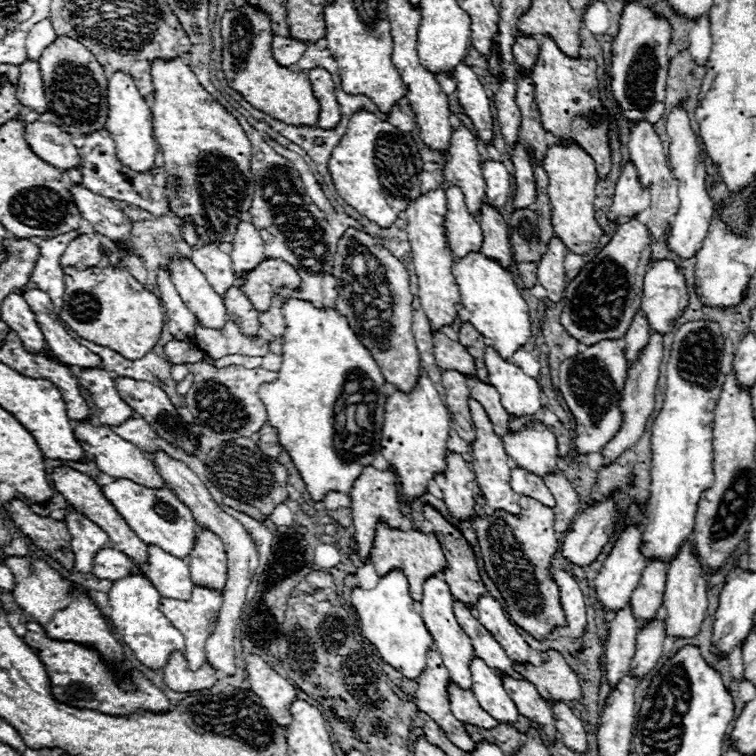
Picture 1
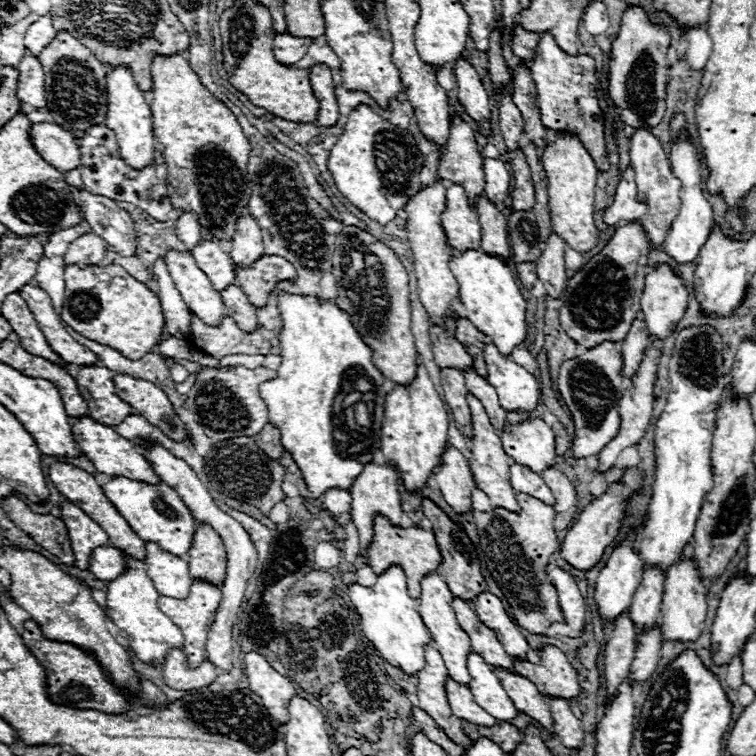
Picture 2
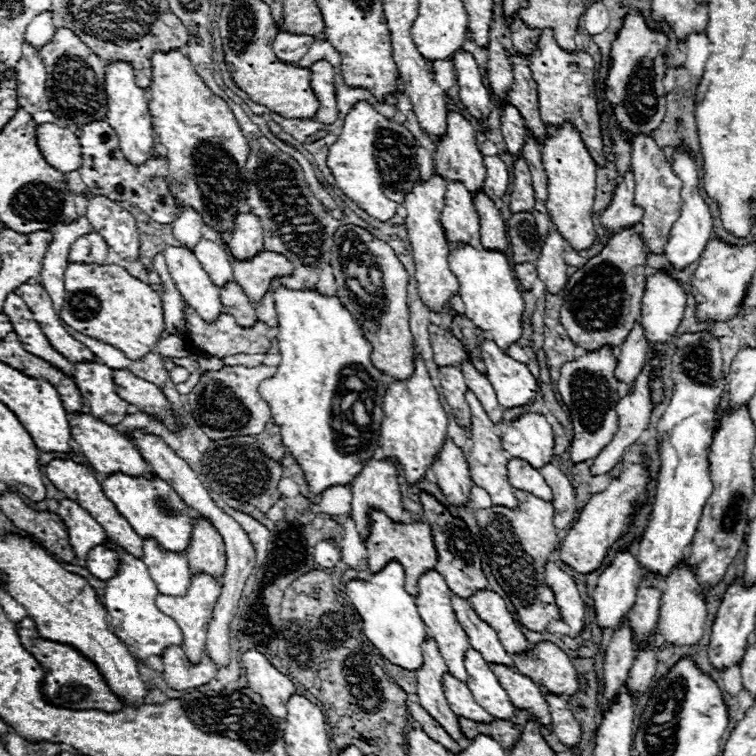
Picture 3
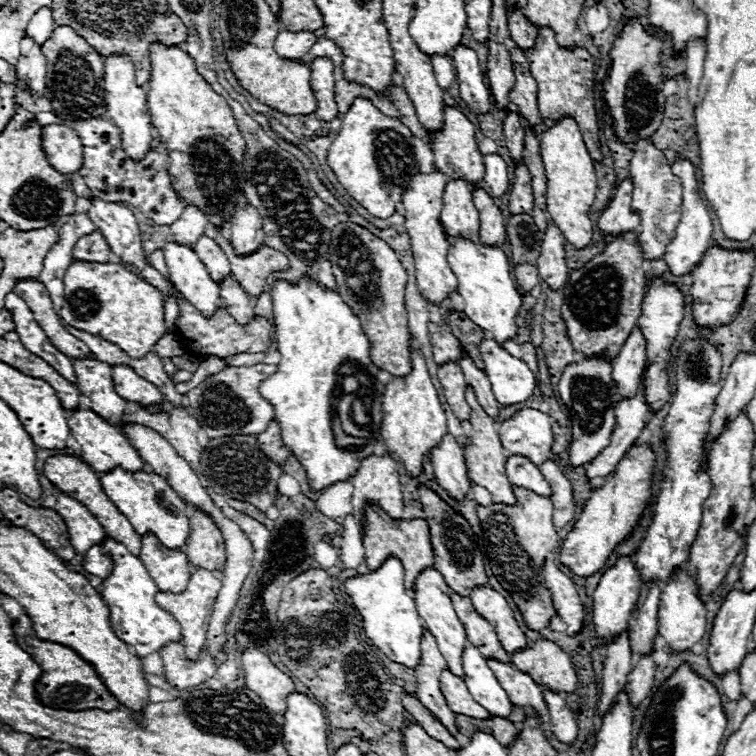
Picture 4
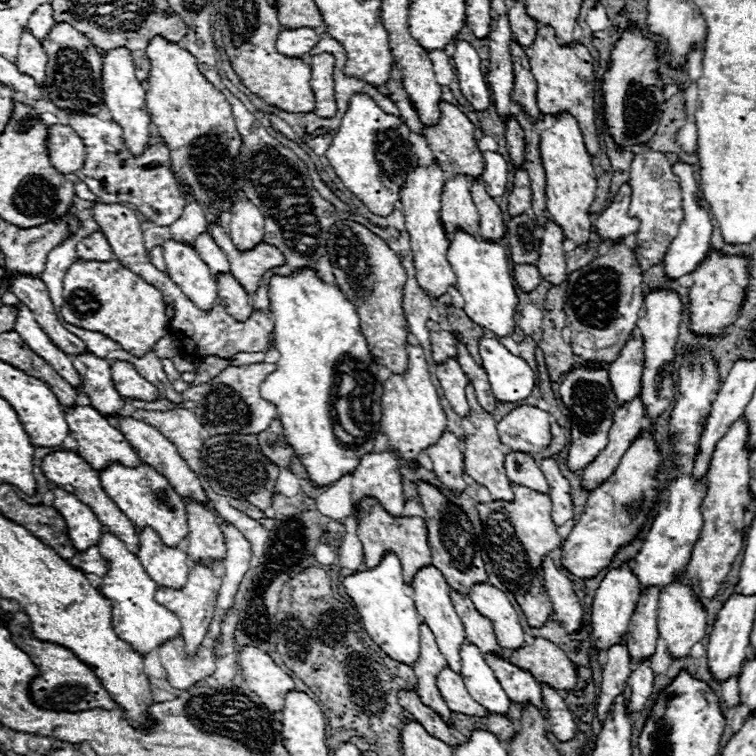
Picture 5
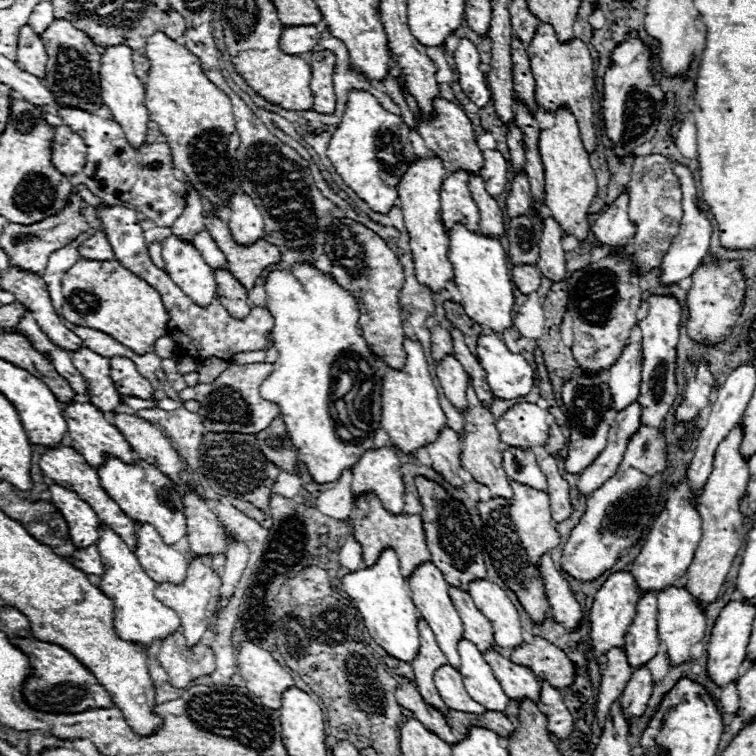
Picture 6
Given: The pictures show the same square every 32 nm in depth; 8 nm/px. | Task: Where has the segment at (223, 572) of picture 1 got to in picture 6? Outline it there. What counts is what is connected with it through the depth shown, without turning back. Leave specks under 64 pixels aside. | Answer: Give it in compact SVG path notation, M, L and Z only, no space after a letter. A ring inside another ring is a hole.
M194 492L182 496L186 524L188 524L188 542L192 556L214 556L226 552L226 536L218 522L218 516L210 508L208 500L198 498Z

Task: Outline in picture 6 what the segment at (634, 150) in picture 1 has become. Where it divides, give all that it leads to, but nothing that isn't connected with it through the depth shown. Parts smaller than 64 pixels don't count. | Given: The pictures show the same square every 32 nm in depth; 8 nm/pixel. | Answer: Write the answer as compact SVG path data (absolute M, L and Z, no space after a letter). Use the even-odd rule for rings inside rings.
M662 154L650 156L634 156L632 164L632 180L628 182L630 188L630 206L628 214L638 224L634 234L634 252L632 260L640 274L648 272L654 266L660 266L668 246L672 244L674 236L678 234L678 224L682 218L682 192L678 178L672 172L672 162Z

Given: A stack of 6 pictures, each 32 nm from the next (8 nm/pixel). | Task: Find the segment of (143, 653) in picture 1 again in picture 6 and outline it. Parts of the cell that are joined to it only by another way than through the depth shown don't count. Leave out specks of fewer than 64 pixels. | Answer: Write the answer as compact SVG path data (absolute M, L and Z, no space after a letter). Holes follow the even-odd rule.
M100 526L100 538L96 542L102 562L106 566L106 574L102 576L100 590L112 600L114 604L114 628L122 640L130 640L144 650L152 646L154 640L164 640L180 630L180 618L174 610L166 608L162 602L154 598L154 588L158 586L140 566L134 552L114 534L108 526Z

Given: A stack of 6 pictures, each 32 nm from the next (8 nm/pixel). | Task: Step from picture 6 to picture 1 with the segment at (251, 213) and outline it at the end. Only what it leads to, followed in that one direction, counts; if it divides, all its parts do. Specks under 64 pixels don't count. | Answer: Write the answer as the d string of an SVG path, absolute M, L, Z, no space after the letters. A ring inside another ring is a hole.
M252 222L238 224L230 258L234 260L234 272L238 280L242 278L242 272L250 272L250 268L256 268L264 260L264 246Z

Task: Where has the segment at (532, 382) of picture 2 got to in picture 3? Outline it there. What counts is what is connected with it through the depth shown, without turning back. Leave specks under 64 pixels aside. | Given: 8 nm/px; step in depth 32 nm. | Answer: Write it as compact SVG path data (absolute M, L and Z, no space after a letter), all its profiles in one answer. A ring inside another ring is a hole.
M492 340L482 342L482 358L486 362L486 378L504 408L528 406L536 400L538 380L530 374L528 366L504 354Z

